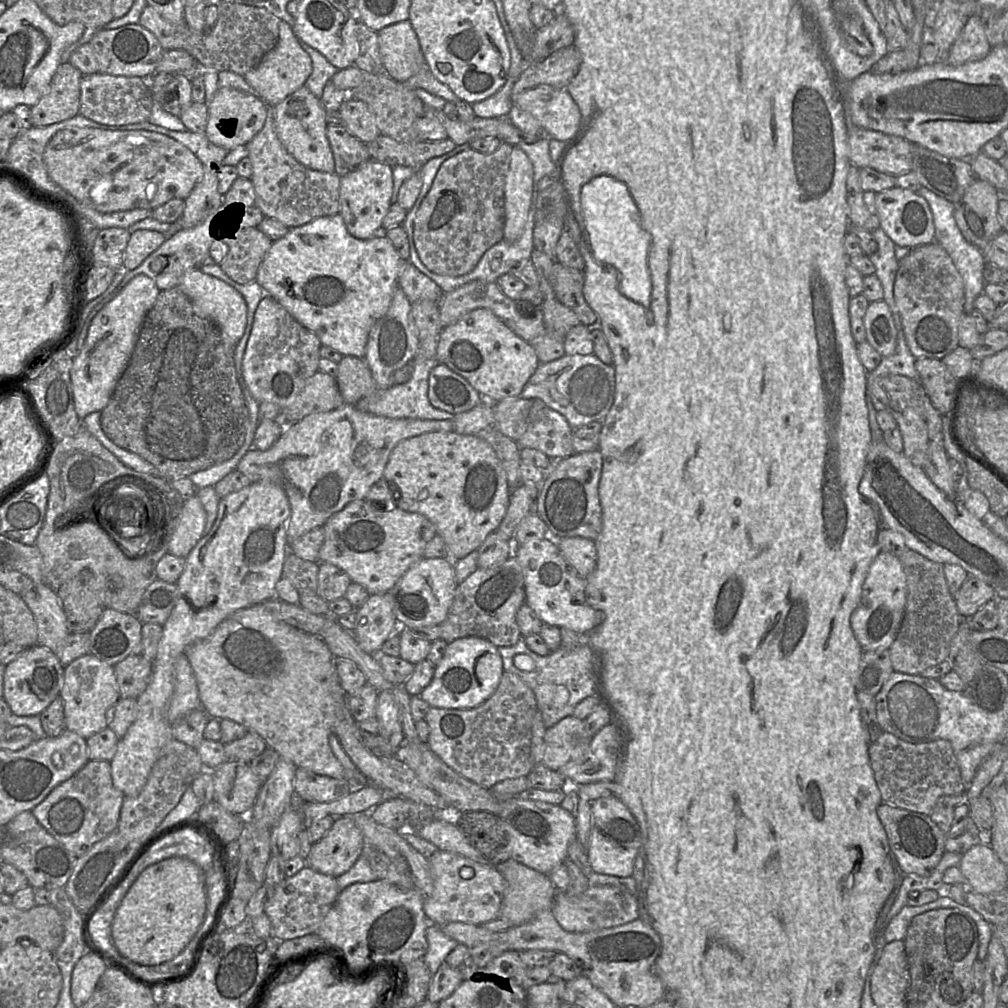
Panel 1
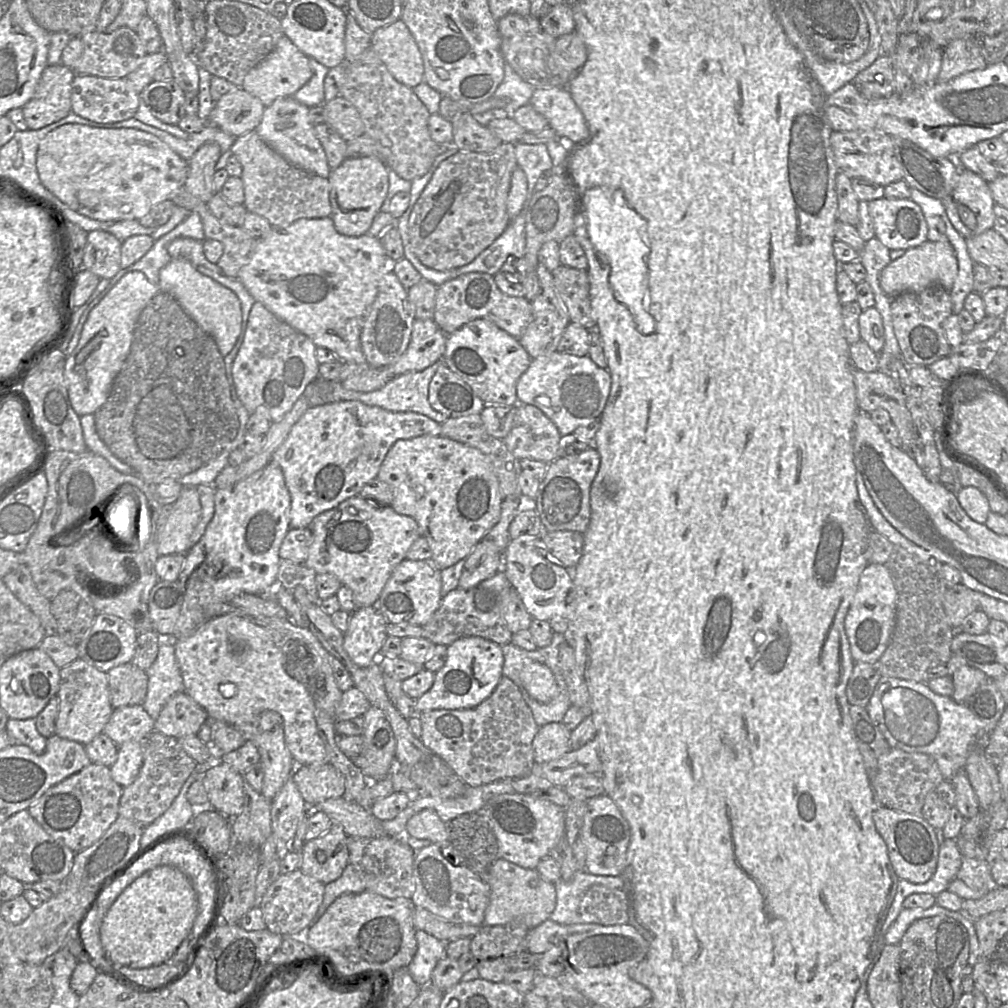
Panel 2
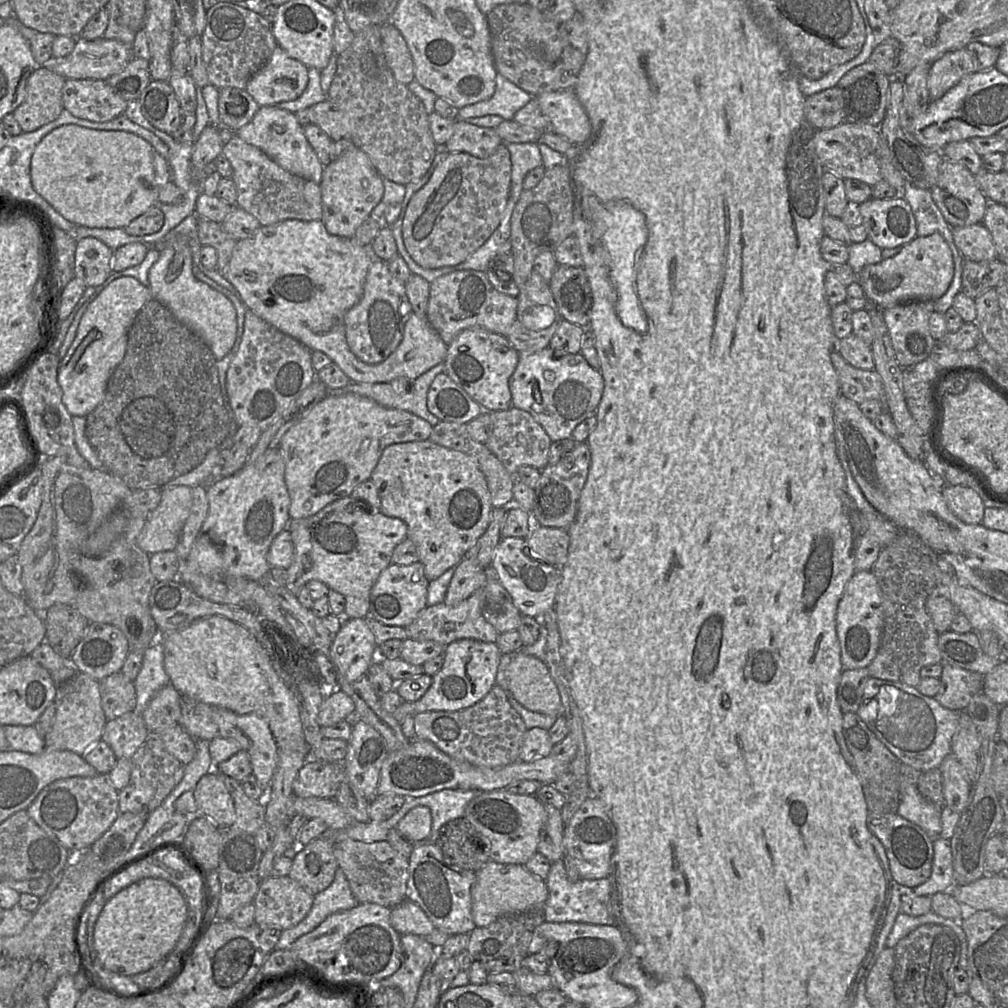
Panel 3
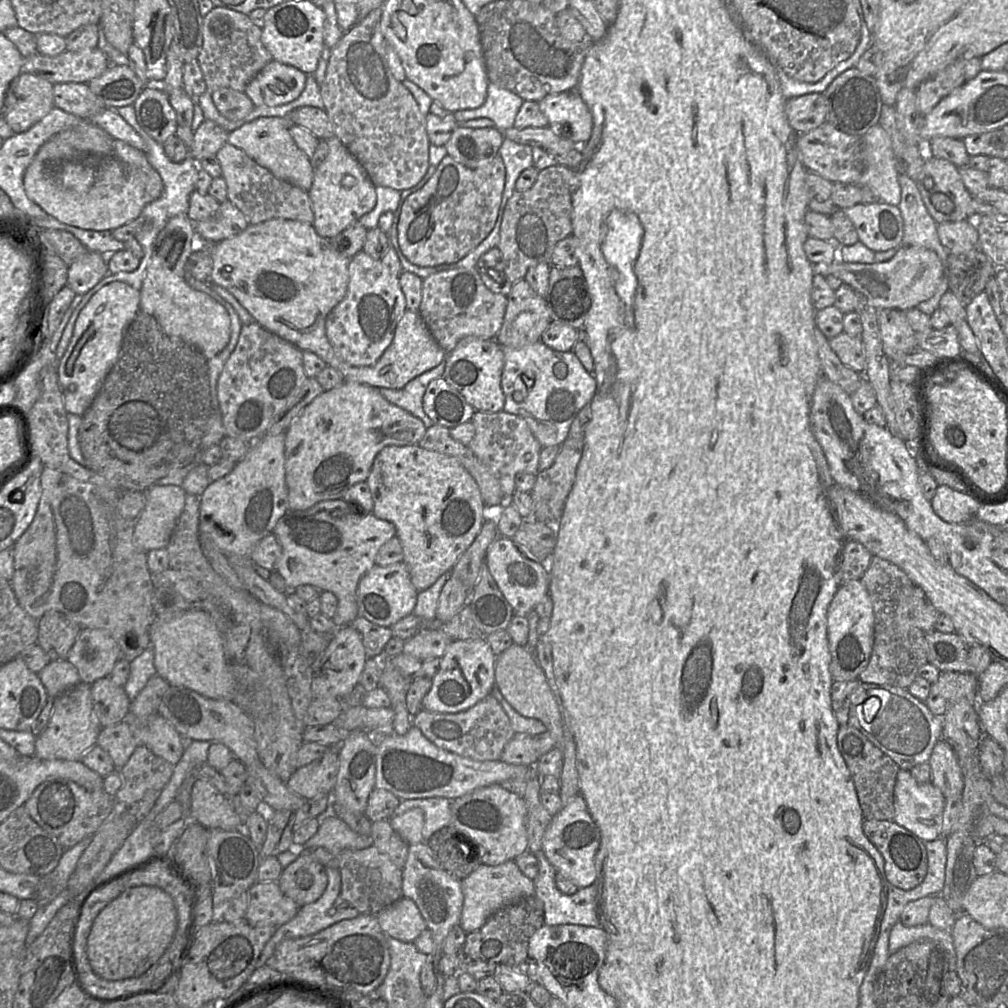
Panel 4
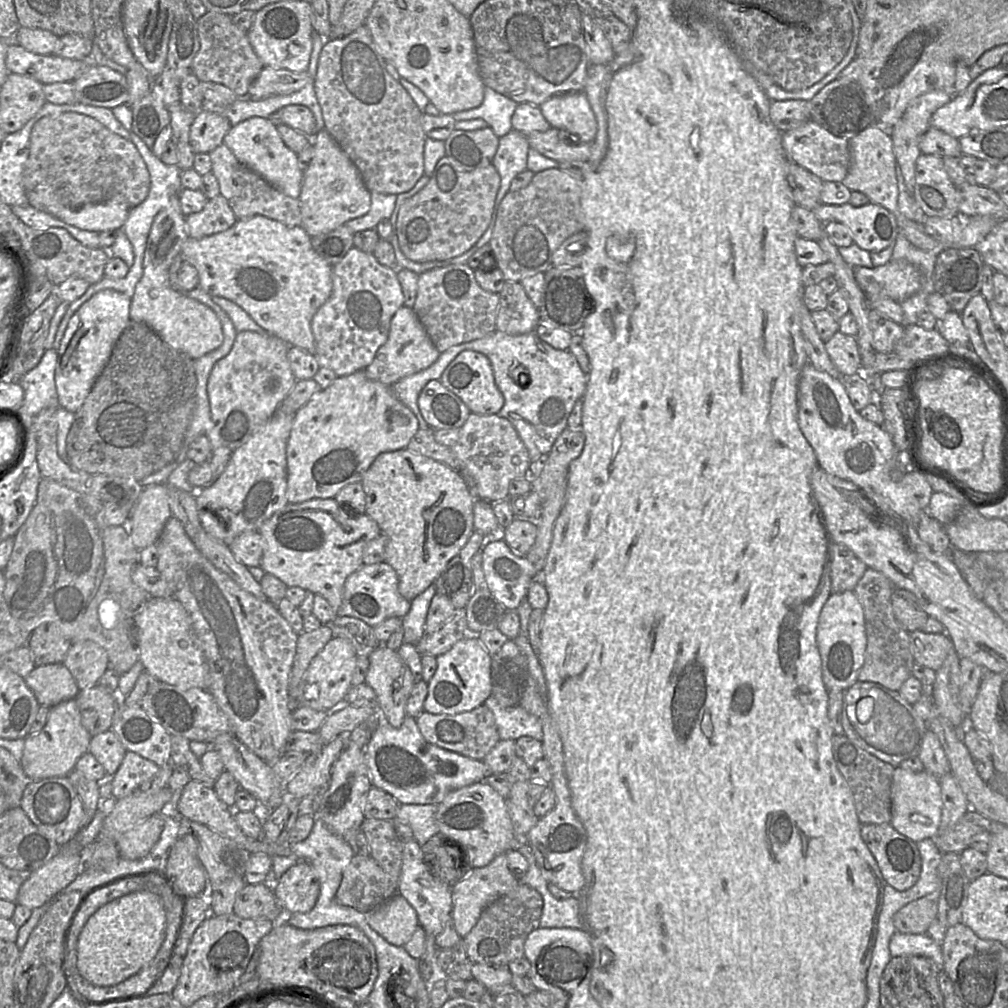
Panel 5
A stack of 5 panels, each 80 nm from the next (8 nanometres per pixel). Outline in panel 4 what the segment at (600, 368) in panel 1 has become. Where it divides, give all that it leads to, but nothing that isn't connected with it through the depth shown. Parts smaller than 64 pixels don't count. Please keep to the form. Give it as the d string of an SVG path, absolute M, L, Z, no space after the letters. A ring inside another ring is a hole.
M541 341L519 349L503 346L503 353L503 411L523 418L542 448L560 446L569 437L570 425L578 412L595 394L593 374L585 370L572 351L555 351Z

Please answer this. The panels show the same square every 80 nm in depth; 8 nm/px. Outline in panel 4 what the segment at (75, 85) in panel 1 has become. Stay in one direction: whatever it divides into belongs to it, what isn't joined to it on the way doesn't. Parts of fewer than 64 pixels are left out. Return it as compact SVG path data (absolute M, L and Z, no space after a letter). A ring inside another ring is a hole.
M23 72L11 83L14 102L4 119L15 134L29 129L54 107L53 86L38 75Z

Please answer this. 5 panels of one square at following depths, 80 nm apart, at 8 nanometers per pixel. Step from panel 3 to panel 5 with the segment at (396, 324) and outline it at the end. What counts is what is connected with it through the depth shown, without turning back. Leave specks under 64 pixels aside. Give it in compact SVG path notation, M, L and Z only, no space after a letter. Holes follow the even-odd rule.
M352 247L332 266L332 292L318 309L311 323L315 340L314 356L321 368L332 370L337 377L364 371L374 360L379 348L387 341L393 315L404 306L404 295L395 269L380 264L373 254Z

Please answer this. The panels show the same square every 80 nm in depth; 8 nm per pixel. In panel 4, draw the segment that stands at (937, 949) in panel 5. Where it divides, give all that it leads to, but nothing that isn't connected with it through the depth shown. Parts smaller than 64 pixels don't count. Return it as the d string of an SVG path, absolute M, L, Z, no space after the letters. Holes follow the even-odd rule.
M898 921L890 932L889 954L894 954L899 949L921 939L930 939L941 943L942 939L946 937L947 932L951 935L951 931L937 929L929 923L908 927Z

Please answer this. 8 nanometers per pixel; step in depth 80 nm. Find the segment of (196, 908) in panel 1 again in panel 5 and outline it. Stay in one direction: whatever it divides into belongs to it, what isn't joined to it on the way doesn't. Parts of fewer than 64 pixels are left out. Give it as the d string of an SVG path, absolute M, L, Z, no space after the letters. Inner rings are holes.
M150 891L117 898L98 909L83 927L77 944L77 968L93 985L121 983L143 969L157 954L164 938L166 913L162 899Z

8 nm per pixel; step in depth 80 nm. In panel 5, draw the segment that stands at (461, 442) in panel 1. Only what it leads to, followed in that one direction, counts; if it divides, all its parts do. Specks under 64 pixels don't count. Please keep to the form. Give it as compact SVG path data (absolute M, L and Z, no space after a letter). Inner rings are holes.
M408 449L379 454L360 482L366 495L365 514L374 520L387 539L385 560L398 576L398 591L408 601L424 592L448 562L466 545L474 532L473 507L476 498L455 469Z

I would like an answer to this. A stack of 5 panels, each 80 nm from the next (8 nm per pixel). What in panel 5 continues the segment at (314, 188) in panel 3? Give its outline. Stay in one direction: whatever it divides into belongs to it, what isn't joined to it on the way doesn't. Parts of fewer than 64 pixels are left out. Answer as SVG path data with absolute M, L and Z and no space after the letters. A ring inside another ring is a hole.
M224 144L208 154L212 163L211 172L219 183L220 195L227 200L238 219L261 215L290 227L301 225L301 209L297 198L285 195L261 175L242 164Z

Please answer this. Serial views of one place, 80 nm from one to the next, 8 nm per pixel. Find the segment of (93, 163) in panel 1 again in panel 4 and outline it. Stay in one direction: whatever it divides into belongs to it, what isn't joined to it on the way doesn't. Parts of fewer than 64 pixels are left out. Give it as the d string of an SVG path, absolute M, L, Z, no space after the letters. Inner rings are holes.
M116 140L116 155L99 166L97 176L90 185L81 184L76 188L67 186L63 176L54 176L45 161L48 159L46 141L35 154L24 174L24 189L30 200L59 221L87 230L112 231L138 217L147 204L144 195L142 170L149 161L143 150L137 149L122 140Z

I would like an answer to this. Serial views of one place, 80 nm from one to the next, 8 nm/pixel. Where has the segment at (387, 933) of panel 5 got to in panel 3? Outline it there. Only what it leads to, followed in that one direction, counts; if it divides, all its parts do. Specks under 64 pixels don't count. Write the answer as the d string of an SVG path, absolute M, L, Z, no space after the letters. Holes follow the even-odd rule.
M408 899L391 908L390 922L400 935L425 937L436 929L420 906Z

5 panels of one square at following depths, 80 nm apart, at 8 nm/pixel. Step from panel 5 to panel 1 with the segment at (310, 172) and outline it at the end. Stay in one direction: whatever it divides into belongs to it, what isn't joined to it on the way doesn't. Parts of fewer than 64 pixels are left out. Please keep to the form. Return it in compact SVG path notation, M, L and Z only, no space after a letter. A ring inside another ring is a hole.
M370 159L340 179L340 210L348 232L359 239L369 239L383 231L382 221L391 206L392 166Z

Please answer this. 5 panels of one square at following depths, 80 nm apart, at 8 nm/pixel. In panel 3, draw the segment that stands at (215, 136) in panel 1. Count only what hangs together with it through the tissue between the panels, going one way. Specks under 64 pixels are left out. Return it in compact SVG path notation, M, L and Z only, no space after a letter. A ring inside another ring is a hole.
M222 88L219 91L220 121L225 128L234 132L250 122L260 108L260 105L245 89Z

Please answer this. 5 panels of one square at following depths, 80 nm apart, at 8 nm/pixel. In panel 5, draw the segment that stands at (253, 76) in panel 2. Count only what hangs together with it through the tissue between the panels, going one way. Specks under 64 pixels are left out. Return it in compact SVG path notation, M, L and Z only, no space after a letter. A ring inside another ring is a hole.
M264 67L248 89L247 97L253 101L279 95L289 95L314 81L308 72L292 72L287 69Z

